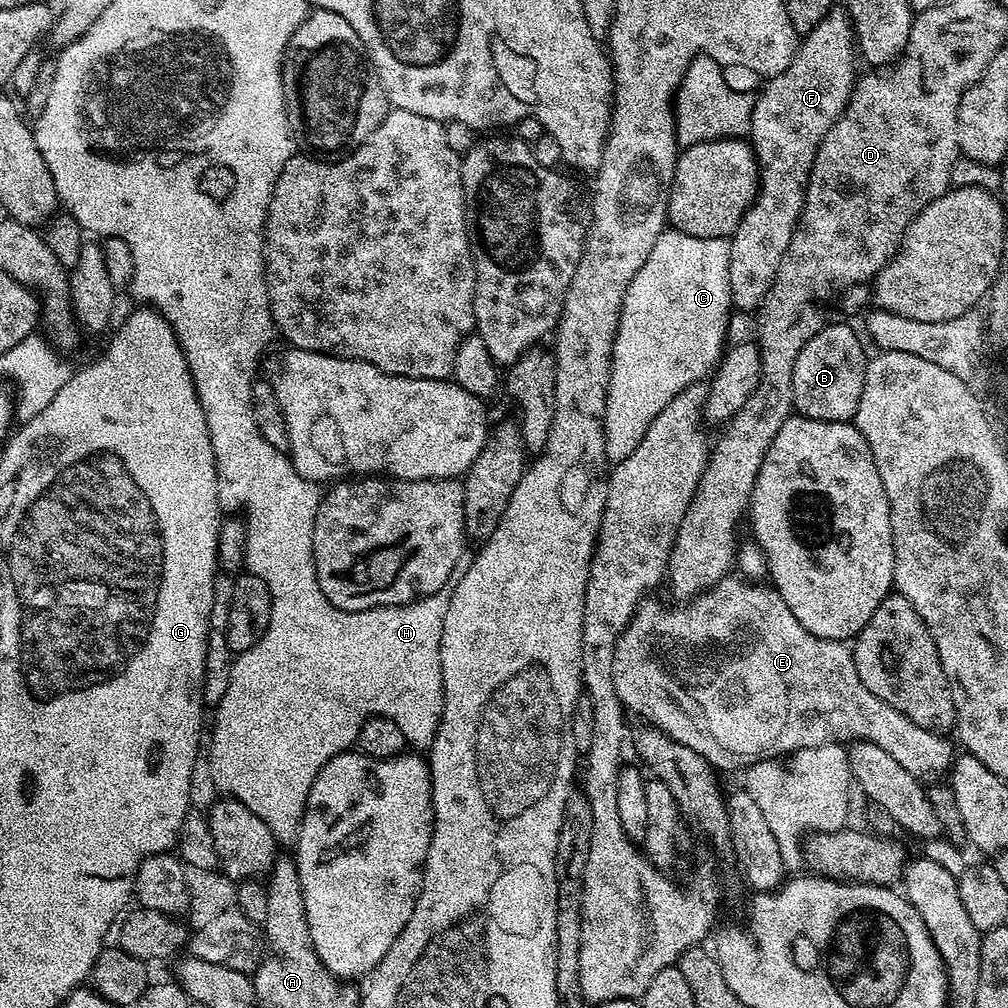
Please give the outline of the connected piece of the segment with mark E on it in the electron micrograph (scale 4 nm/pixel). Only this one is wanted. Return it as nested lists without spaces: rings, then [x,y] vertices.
[[[729,574],[720,579],[713,588],[705,588],[703,592],[691,597],[687,602],[663,604],[662,601],[651,600],[651,598],[641,600],[630,622],[622,630],[614,650],[614,690],[625,709],[631,715],[633,712],[634,715],[641,716],[651,727],[661,728],[671,740],[678,741],[684,748],[694,750],[694,754],[698,754],[706,763],[720,770],[736,768],[739,764],[747,766],[758,763],[760,760],[775,760],[783,757],[783,752],[792,754],[806,750],[807,747],[822,746],[824,743],[843,745],[845,742],[854,741],[878,745],[882,750],[886,750],[886,754],[890,754],[890,758],[894,758],[894,762],[898,762],[898,766],[902,766],[902,770],[906,770],[911,776],[917,778],[925,778],[924,776],[940,778],[943,777],[940,776],[943,772],[945,775],[951,769],[954,763],[954,751],[952,752],[952,744],[948,738],[930,730],[922,730],[922,726],[910,722],[906,714],[894,710],[894,706],[870,694],[862,678],[858,678],[852,650],[847,643],[839,640],[823,640],[810,634],[810,630],[806,630],[806,626],[802,626],[802,622],[798,622],[798,618],[790,614],[790,606],[782,602],[775,588],[771,586],[759,588],[756,584],[759,583],[749,582],[736,574]]]

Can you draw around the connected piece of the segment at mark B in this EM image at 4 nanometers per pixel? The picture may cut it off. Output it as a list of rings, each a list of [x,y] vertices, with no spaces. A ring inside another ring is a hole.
[[[825,323],[824,328],[818,330],[818,334],[814,334],[814,338],[810,338],[810,342],[806,342],[806,346],[802,346],[802,354],[798,354],[798,362],[794,362],[794,402],[792,403],[792,407],[799,415],[805,416],[806,418],[814,418],[822,422],[838,422],[839,420],[848,422],[855,417],[856,411],[858,410],[858,402],[862,398],[862,390],[866,382],[866,366],[868,365],[870,356],[869,353],[864,353],[865,341],[862,339],[862,336],[862,341],[860,341],[859,334],[850,325],[832,323]]]

